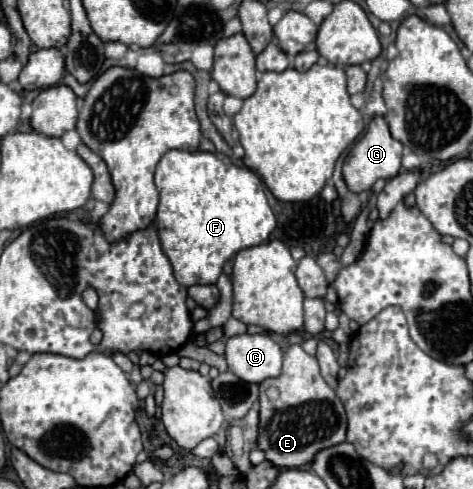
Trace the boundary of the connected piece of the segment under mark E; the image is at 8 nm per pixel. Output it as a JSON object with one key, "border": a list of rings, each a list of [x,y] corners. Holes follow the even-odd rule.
{"border":[[[292,345],[284,355],[284,369],[276,379],[260,383],[260,425],[258,425],[258,449],[264,451],[266,461],[274,467],[302,467],[314,461],[314,455],[322,449],[338,445],[346,439],[346,413],[336,391],[326,385],[320,375],[318,361],[310,357],[300,345]],[[276,387],[278,399],[268,399],[266,389]]]}

